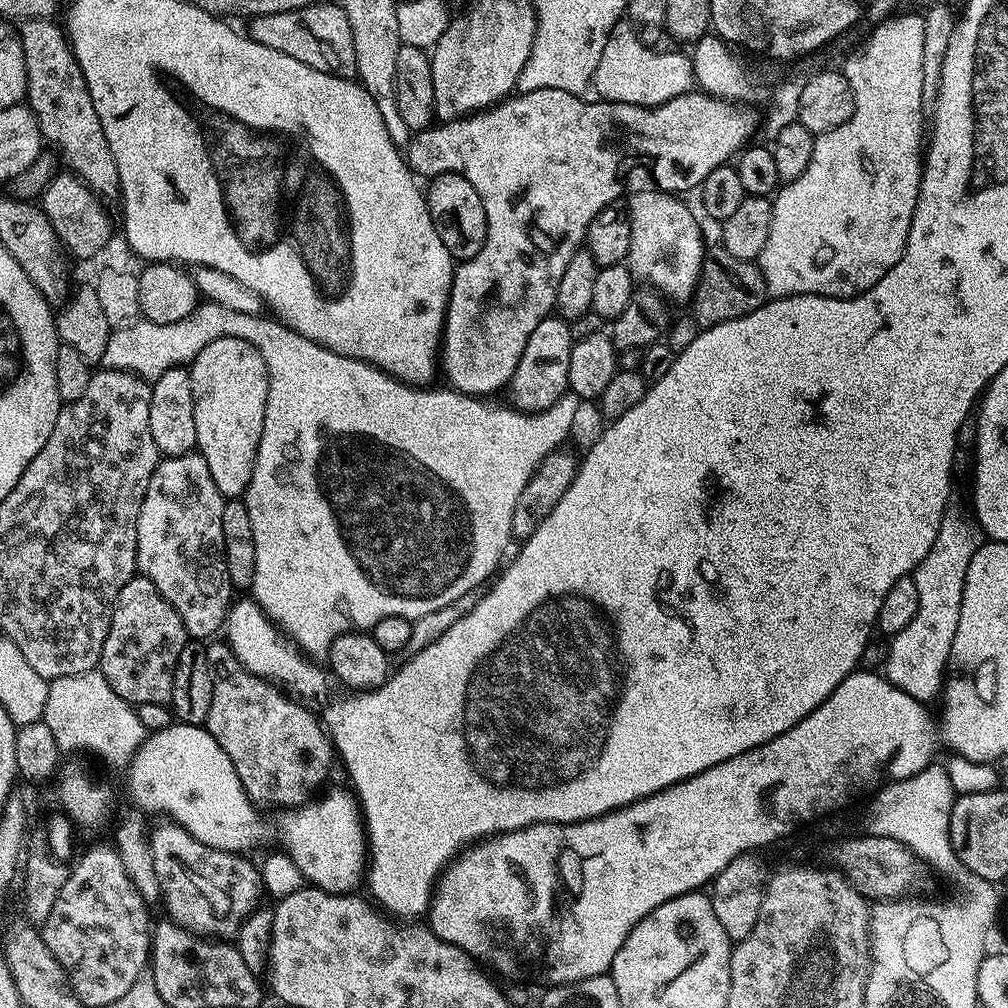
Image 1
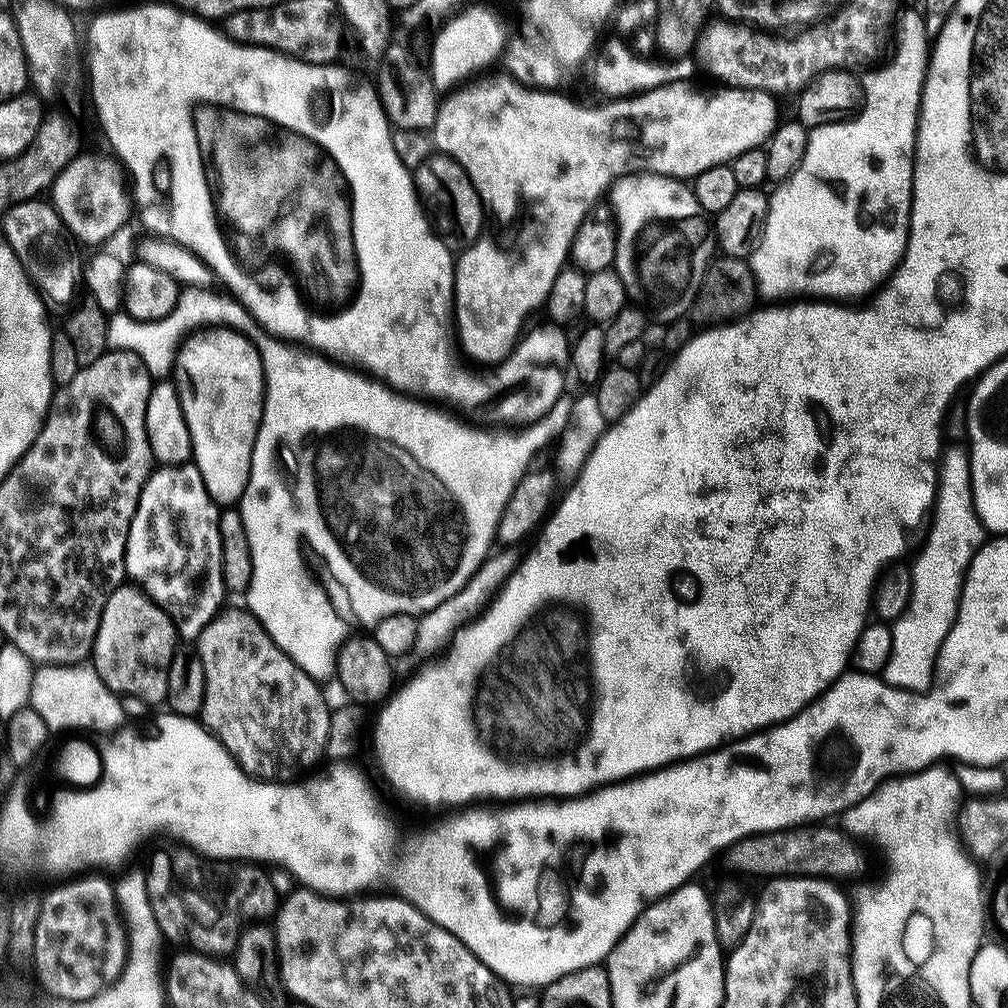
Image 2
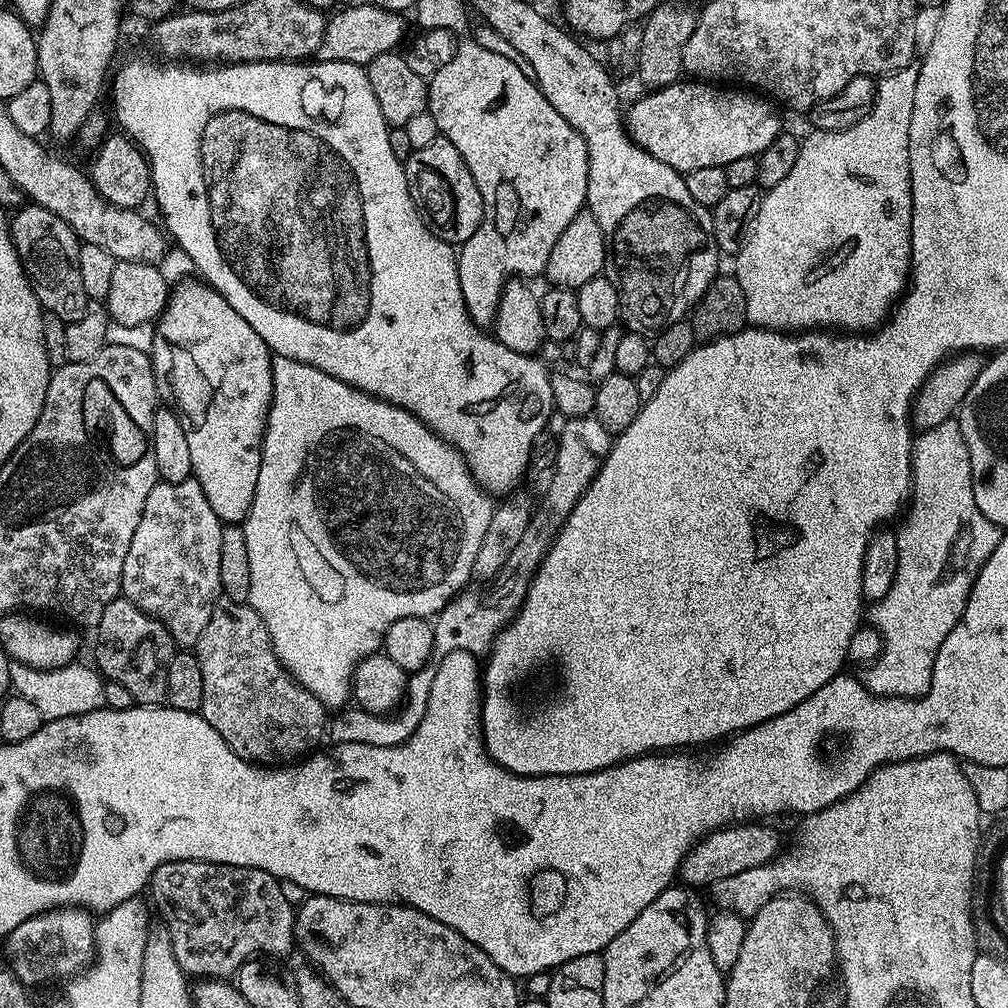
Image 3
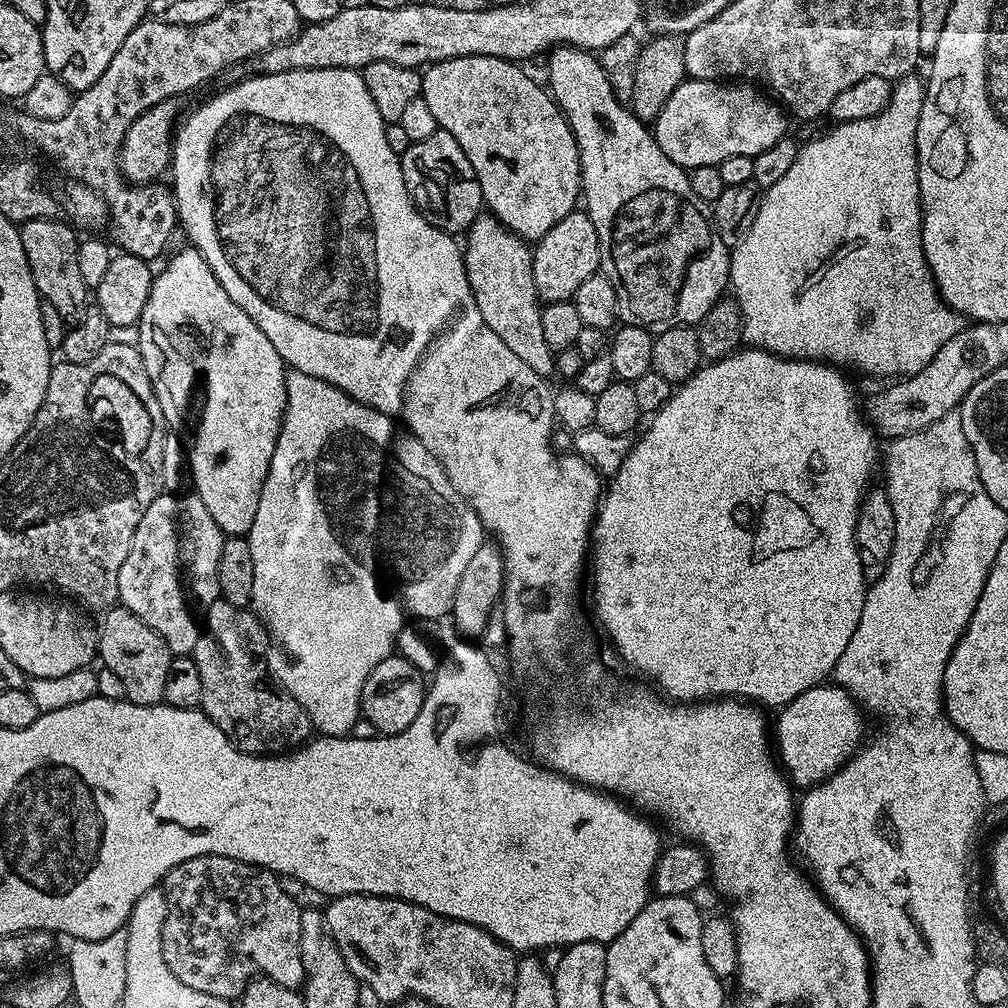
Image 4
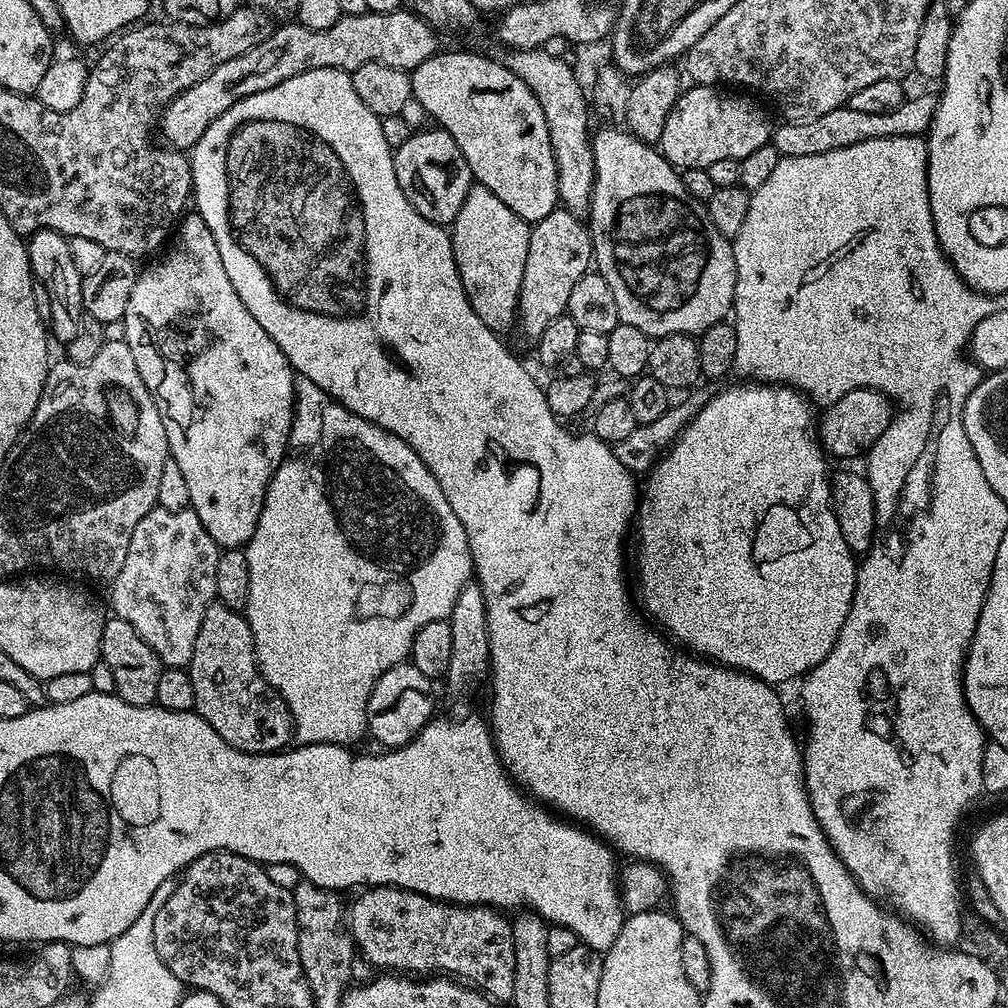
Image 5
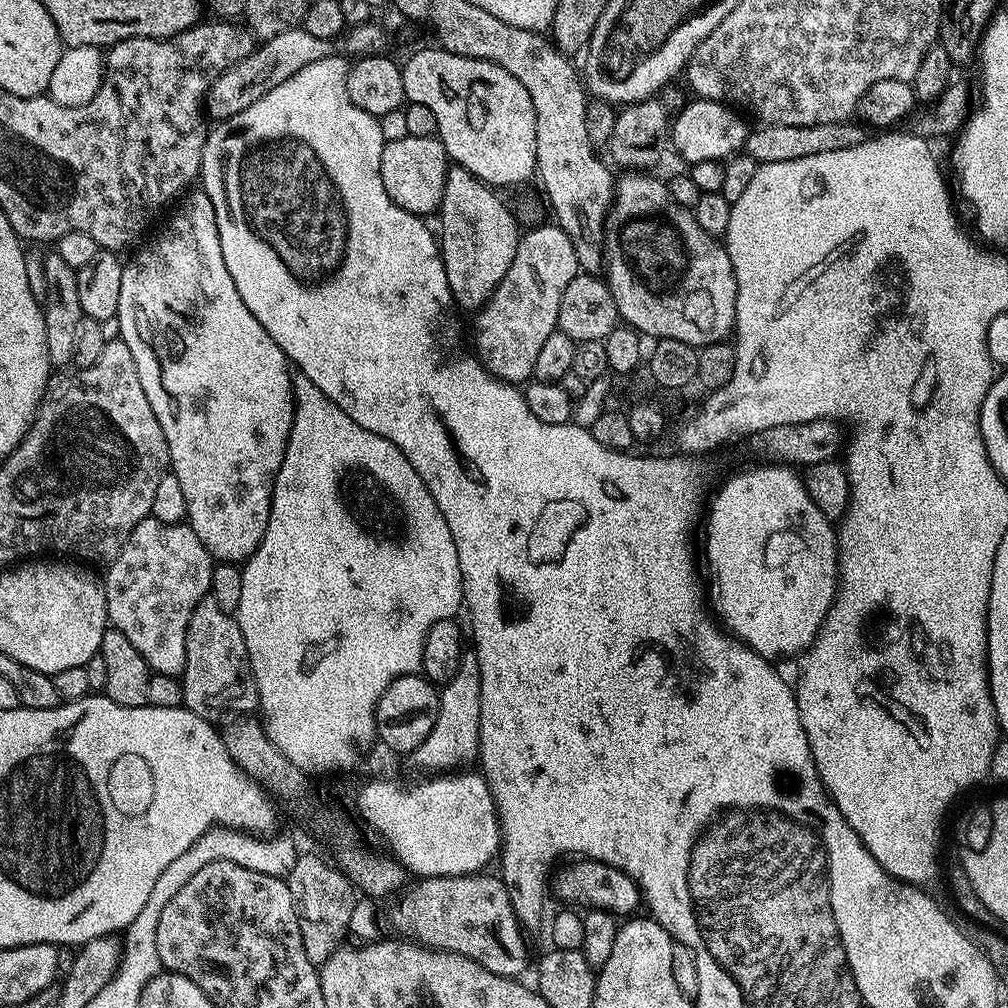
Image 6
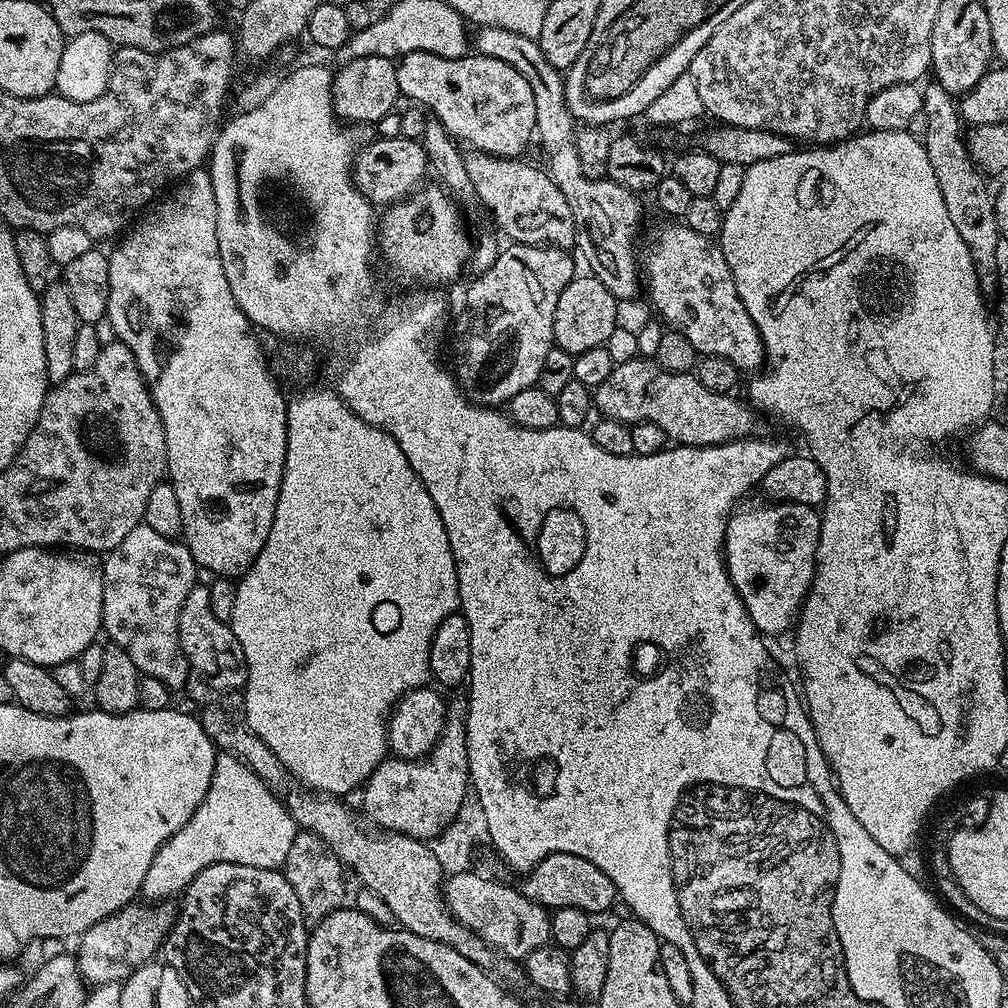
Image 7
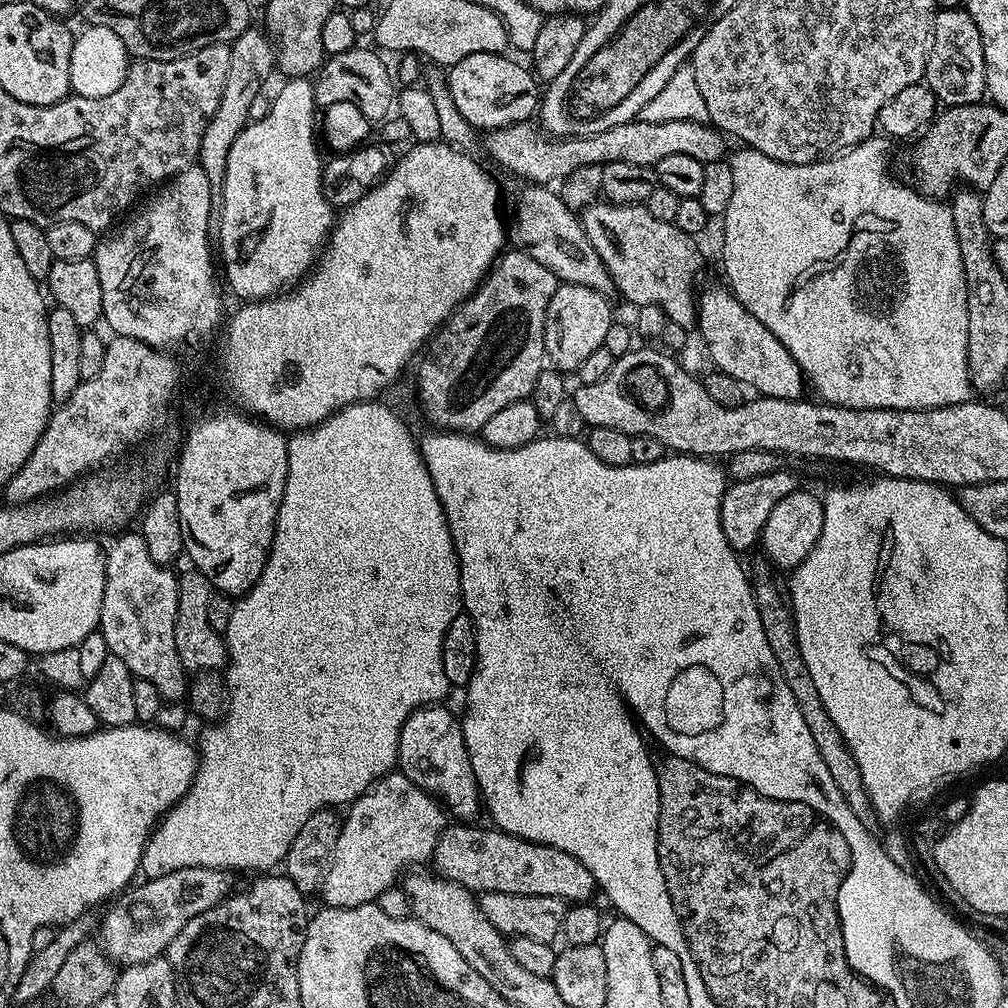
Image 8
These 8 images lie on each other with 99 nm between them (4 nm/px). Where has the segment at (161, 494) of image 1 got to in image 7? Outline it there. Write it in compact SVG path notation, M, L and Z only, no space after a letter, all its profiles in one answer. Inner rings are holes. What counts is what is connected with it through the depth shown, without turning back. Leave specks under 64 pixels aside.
M141 522L114 546L114 550L103 557L104 589L102 590L102 625L103 635L111 643L117 644L130 654L134 666L138 666L141 676L158 678L158 682L166 682L173 690L183 689L188 682L188 659L182 650L182 642L178 638L178 614L182 614L182 602L186 602L186 594L197 587L196 572L198 565L190 554L187 544L179 539L158 534L158 530L150 530L150 526Z

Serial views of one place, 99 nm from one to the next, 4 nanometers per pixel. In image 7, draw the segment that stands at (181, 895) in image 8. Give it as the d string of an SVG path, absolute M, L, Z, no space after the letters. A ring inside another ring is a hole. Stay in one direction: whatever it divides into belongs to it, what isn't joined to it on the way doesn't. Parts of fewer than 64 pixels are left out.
M133 902L120 908L114 914L102 918L94 926L90 926L79 937L80 949L74 952L76 964L80 968L80 973L85 985L95 986L98 984L120 984L130 978L133 968L141 968L143 964L149 963L152 956L161 951L164 939L168 936L169 930L176 923L177 905L172 902Z

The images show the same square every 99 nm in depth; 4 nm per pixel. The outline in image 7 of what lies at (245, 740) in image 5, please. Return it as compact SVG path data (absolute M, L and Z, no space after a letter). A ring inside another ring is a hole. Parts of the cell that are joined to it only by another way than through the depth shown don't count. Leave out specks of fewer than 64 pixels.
M207 586L194 587L190 594L186 594L182 614L178 614L178 638L188 659L186 692L194 699L207 702L243 689L248 680L246 654L238 638L234 638L231 623L215 616L214 609L210 607L210 590Z

